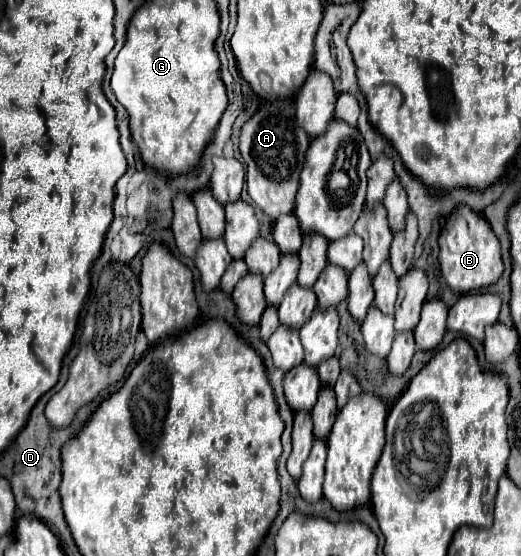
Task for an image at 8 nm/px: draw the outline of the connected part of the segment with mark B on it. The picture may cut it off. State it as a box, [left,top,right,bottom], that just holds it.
[438,206,504,292]

